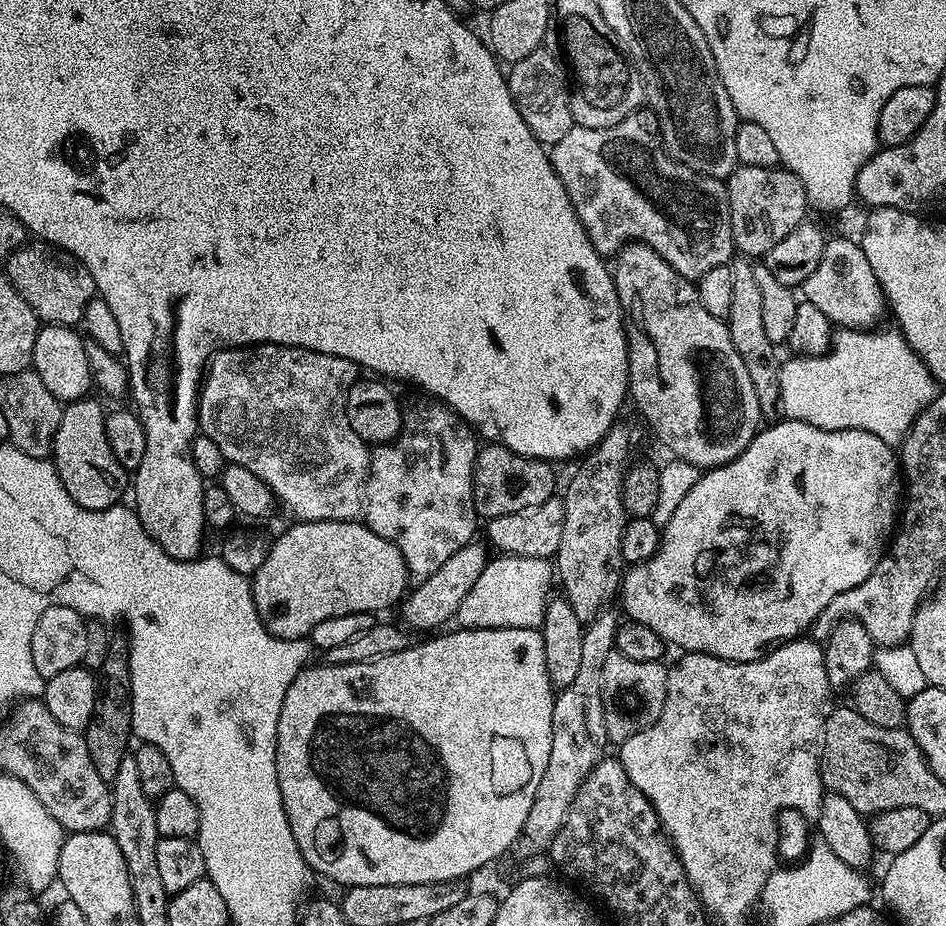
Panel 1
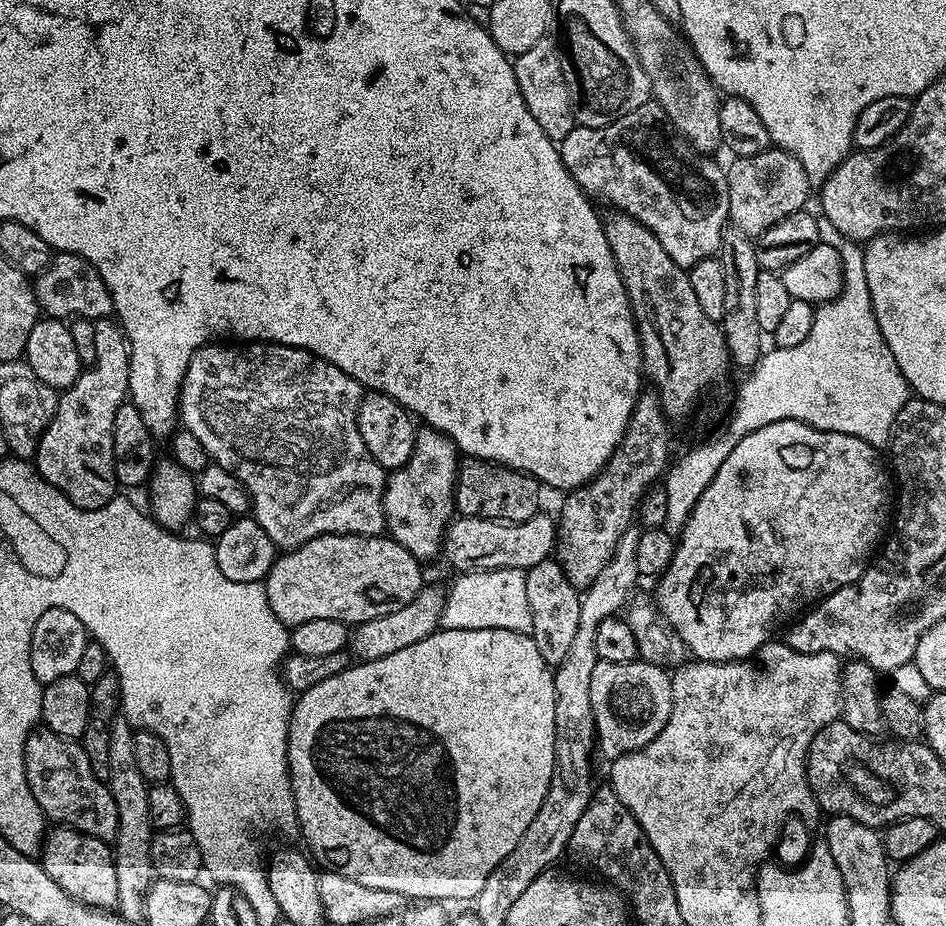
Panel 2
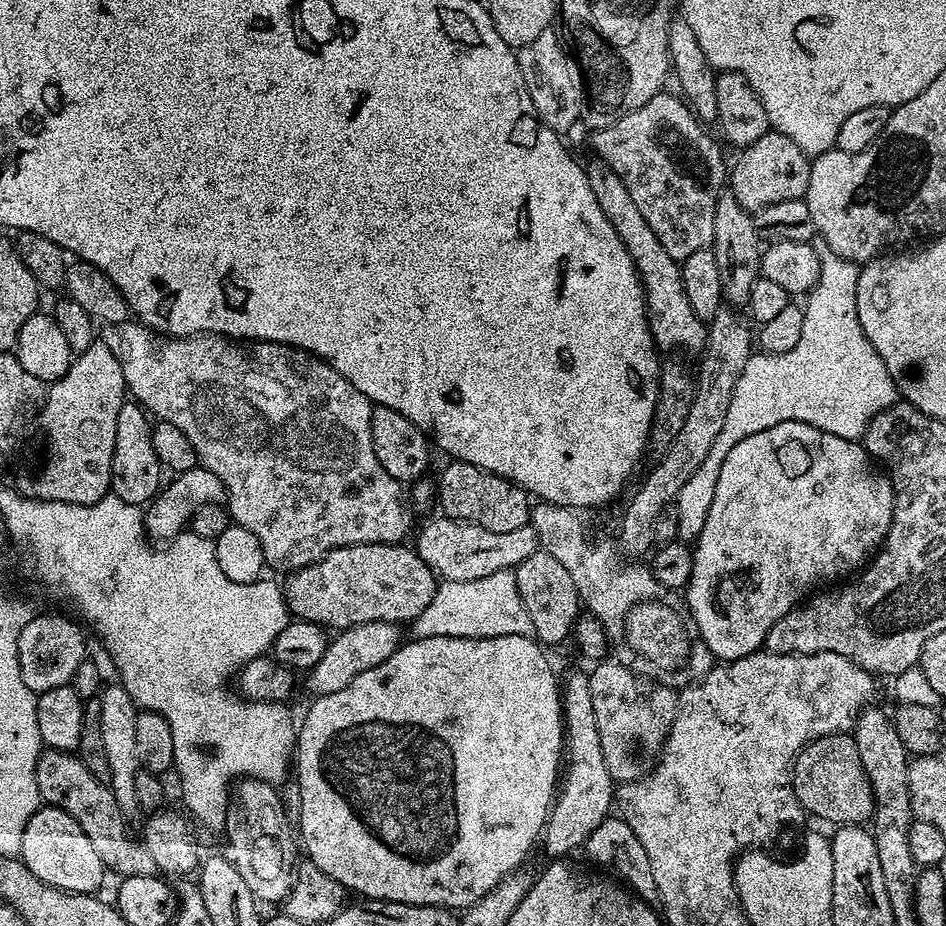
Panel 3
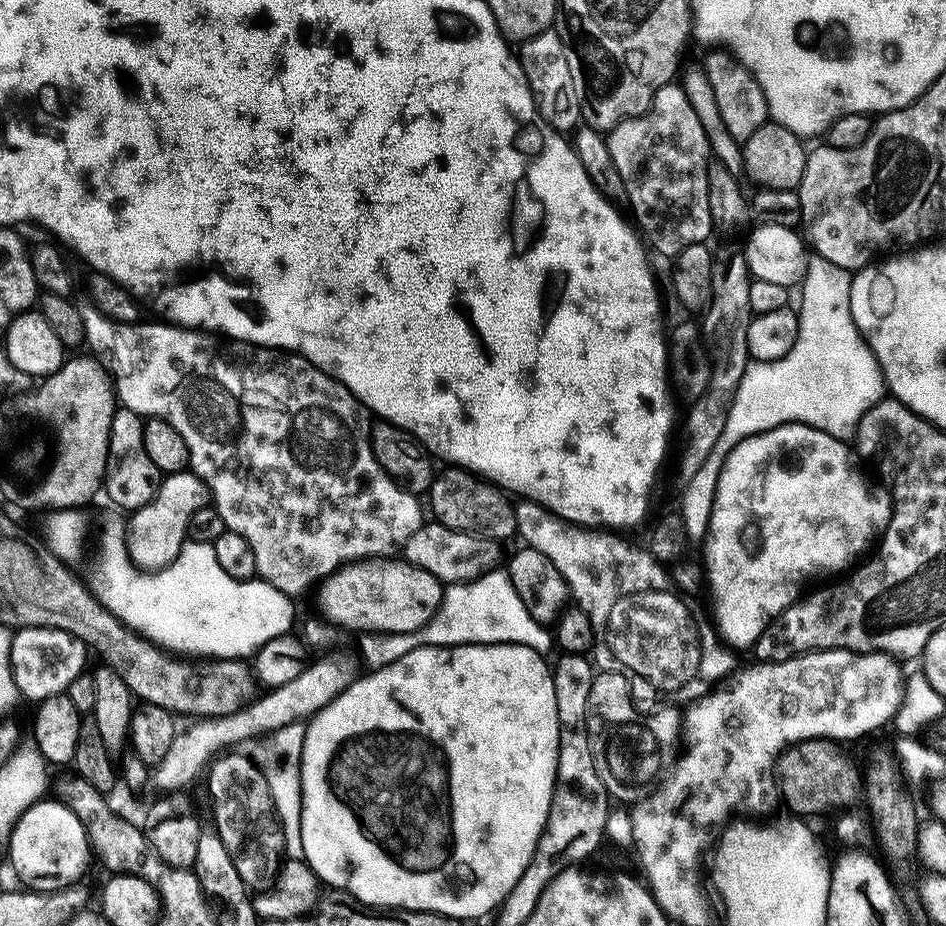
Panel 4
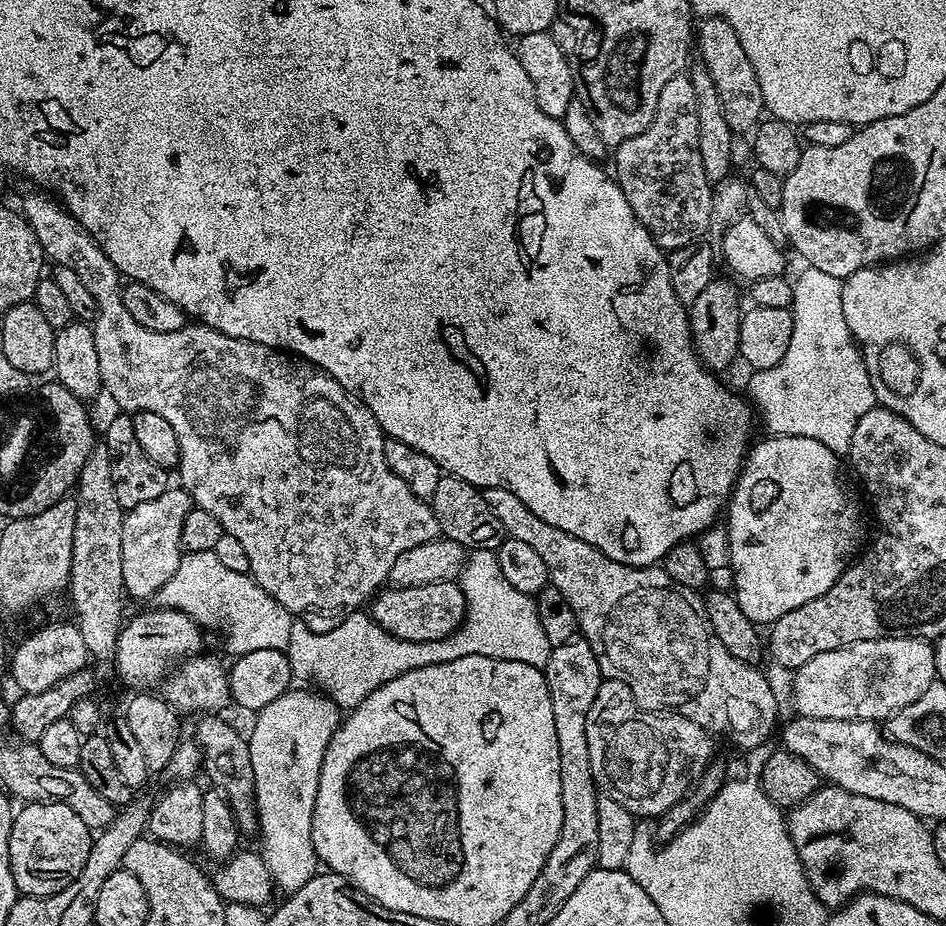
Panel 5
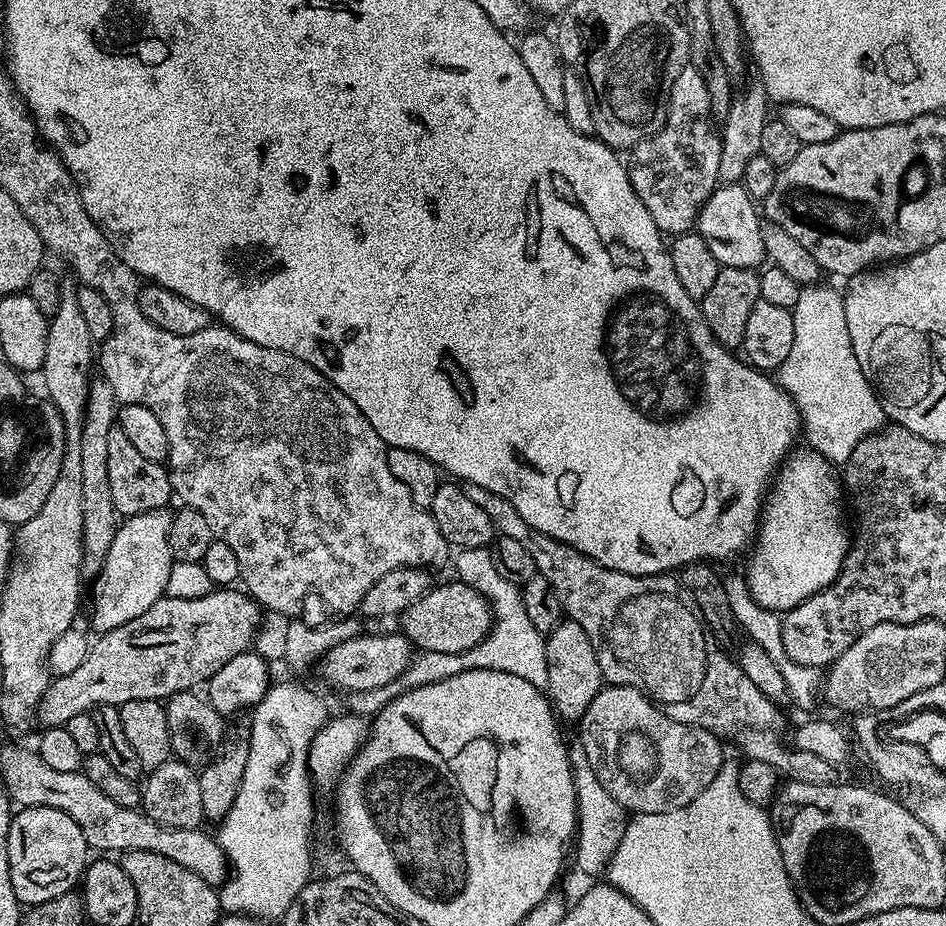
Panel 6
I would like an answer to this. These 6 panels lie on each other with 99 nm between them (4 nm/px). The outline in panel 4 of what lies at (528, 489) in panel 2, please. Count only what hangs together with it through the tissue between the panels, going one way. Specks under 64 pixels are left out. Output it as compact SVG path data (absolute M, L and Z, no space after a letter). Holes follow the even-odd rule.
M448 466L448 467L445 467L445 469L446 469L445 472L442 473L441 476L439 473L439 475L437 475L435 479L433 479L432 487L429 488L426 493L426 499L428 499L428 504L429 504L429 505L427 504L427 507L430 509L430 512L431 512L430 507L432 507L432 512L434 515L436 515L436 516L433 516L435 523L441 524L442 526L446 526L447 528L453 528L454 530L458 530L459 532L468 532L472 536L478 536L485 540L491 540L493 542L501 542L500 540L508 540L511 538L511 536L515 537L517 535L516 510L515 510L513 501L509 499L509 497L505 495L505 493L501 491L501 489L497 488L495 484L477 476L476 473L469 472L459 466Z

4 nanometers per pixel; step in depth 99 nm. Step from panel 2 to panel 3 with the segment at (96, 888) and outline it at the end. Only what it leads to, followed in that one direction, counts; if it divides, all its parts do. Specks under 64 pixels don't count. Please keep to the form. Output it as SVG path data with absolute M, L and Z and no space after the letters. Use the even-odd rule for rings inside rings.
M44 806L30 818L26 830L22 834L22 846L19 859L34 874L36 879L50 885L51 888L62 888L66 892L92 894L104 880L106 869L102 858L98 858L98 850L90 846L90 838L78 826L68 812L55 806Z

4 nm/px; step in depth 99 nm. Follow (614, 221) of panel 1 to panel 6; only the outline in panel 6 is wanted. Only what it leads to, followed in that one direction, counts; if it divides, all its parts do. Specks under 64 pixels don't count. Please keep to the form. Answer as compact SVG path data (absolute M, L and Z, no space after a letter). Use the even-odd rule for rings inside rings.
M691 66L681 68L672 79L672 88L668 92L668 112L664 116L664 125L651 138L638 142L630 149L629 156L632 157L626 160L628 177L642 206L650 210L650 218L654 218L654 226L658 226L661 234L675 238L681 232L693 231L701 206L718 187L721 133L717 125L712 123L714 117L710 94L706 94L706 82L702 82L702 74Z

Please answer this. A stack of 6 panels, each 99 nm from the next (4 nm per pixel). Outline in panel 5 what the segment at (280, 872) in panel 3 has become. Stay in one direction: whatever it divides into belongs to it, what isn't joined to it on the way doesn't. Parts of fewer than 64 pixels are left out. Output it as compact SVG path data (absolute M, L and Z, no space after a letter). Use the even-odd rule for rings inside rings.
M204 714L199 717L196 724L194 740L202 749L202 768L208 771L212 779L211 787L218 790L226 798L226 802L232 811L232 817L236 820L237 829L241 833L255 833L258 828L256 818L256 791L254 790L254 778L250 766L250 750L247 739L239 736L220 714Z

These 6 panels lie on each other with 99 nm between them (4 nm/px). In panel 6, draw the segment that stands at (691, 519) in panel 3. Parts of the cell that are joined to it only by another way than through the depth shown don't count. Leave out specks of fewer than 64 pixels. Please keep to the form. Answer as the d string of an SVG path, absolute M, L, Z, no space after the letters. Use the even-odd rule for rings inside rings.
M824 282L801 287L800 303L790 309L794 318L794 346L786 354L786 362L778 369L778 383L787 392L800 414L802 436L808 439L807 447L815 450L833 466L842 466L854 454L854 446L862 442L864 436L871 436L885 427L884 407L871 380L862 370L846 330L846 310L844 297L838 291L827 288Z

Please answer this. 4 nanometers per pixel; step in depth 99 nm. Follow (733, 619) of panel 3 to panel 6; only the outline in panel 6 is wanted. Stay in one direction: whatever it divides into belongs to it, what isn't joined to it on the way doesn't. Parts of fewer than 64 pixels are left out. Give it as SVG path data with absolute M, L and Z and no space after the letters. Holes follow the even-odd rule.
M799 450L793 451L791 455L785 459L782 467L779 469L778 475L775 477L774 483L771 485L770 491L766 496L766 503L762 508L762 515L758 521L758 531L754 537L754 549L756 553L752 556L752 561L746 569L746 577L748 582L749 593L762 607L769 611L783 614L789 612L790 609L796 608L802 601L810 599L815 592L820 592L824 588L828 588L836 581L836 575L840 572L840 568L844 565L844 557L847 556L850 547L850 536L840 529L840 492L842 496L842 484L834 473L833 465L829 464L819 452L815 450Z

